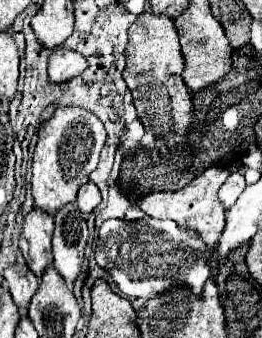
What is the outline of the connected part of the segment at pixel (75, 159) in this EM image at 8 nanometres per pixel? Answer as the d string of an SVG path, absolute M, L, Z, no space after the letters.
M75 105L57 107L53 117L41 123L37 147L33 153L31 191L35 207L53 215L67 203L73 203L77 199L77 189L87 181L89 173L97 167L105 139L107 133L97 115Z

